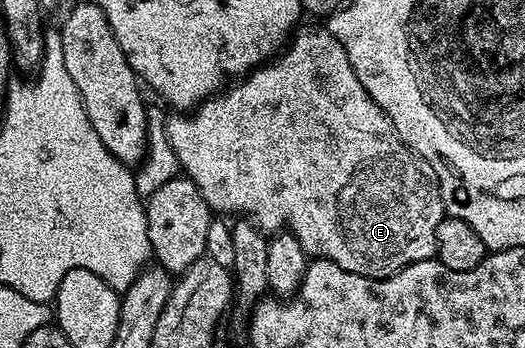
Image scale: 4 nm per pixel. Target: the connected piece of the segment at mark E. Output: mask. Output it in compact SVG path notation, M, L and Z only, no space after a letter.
M326 25L307 26L304 30L296 29L278 57L240 77L231 85L222 92L212 94L190 112L175 112L167 119L168 142L176 154L179 170L191 178L193 184L197 184L205 204L211 211L219 216L239 213L235 215L242 216L264 232L279 232L286 228L312 259L327 258L333 264L366 278L388 278L390 274L396 274L415 262L435 258L435 233L437 224L445 216L444 199L440 191L438 194L434 184L427 179L428 171L421 165L420 159L416 158L409 147L399 139L387 114L367 95L361 80L357 80L345 56L345 50L327 31Z

